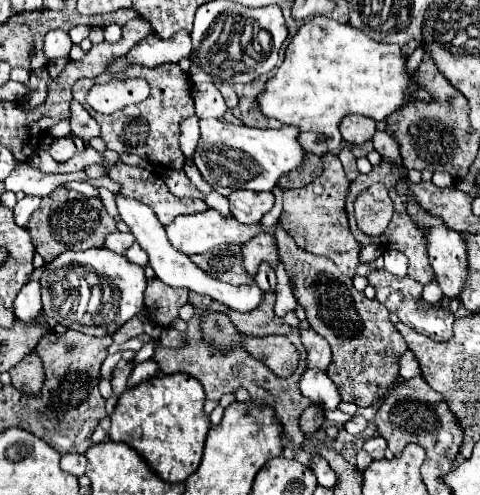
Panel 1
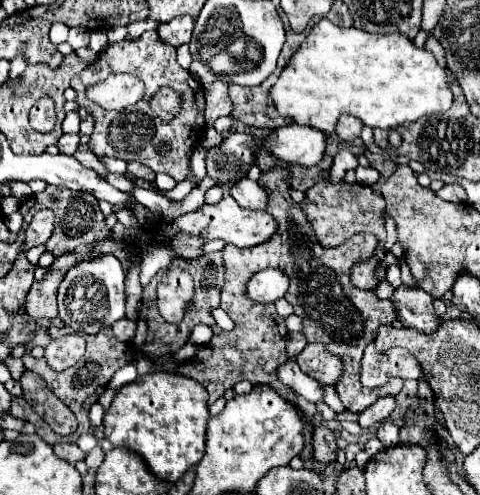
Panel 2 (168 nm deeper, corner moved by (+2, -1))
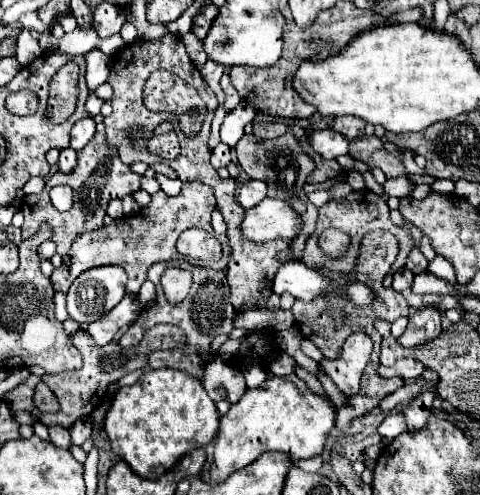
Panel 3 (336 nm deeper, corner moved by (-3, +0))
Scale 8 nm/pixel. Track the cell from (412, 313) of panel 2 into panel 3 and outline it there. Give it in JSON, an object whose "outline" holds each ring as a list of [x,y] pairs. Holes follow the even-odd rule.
{"outline":[[[437,304],[421,306],[409,316],[407,330],[399,338],[403,346],[417,346],[429,342],[441,334],[441,310]]]}

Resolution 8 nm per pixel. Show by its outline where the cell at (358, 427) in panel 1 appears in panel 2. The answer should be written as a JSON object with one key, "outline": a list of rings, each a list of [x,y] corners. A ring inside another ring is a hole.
{"outline":[[[382,397],[378,399],[374,405],[370,405],[366,411],[360,413],[360,425],[364,429],[372,429],[376,427],[380,421],[384,421],[386,417],[390,417],[390,413],[396,409],[396,399],[394,397]]]}

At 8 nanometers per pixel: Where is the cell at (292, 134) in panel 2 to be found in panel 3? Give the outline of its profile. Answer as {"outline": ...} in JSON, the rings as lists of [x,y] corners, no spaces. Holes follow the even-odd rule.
{"outline":[[[331,128],[313,130],[309,134],[309,144],[323,158],[337,158],[343,154],[349,154],[349,140],[337,132],[333,132]]]}

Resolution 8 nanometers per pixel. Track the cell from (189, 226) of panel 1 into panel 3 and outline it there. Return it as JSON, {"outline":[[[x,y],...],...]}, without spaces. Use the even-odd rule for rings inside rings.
{"outline":[[[265,198],[257,208],[249,208],[241,232],[253,244],[265,244],[277,238],[295,238],[301,230],[297,212],[283,200]]]}

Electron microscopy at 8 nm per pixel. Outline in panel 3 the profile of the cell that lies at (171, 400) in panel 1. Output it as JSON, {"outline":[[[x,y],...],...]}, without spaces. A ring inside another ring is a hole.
{"outline":[[[173,368],[147,370],[133,386],[119,388],[103,422],[105,434],[109,430],[113,452],[143,478],[155,478],[173,470],[183,456],[205,448],[215,438],[217,428],[219,414],[203,384]]]}

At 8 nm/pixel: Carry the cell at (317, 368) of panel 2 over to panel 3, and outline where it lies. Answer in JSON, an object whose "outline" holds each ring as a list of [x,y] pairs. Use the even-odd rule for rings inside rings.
{"outline":[[[355,332],[345,340],[339,358],[335,360],[323,358],[319,366],[345,396],[353,396],[359,392],[359,378],[369,362],[371,348],[373,348],[371,338],[365,332]]]}

